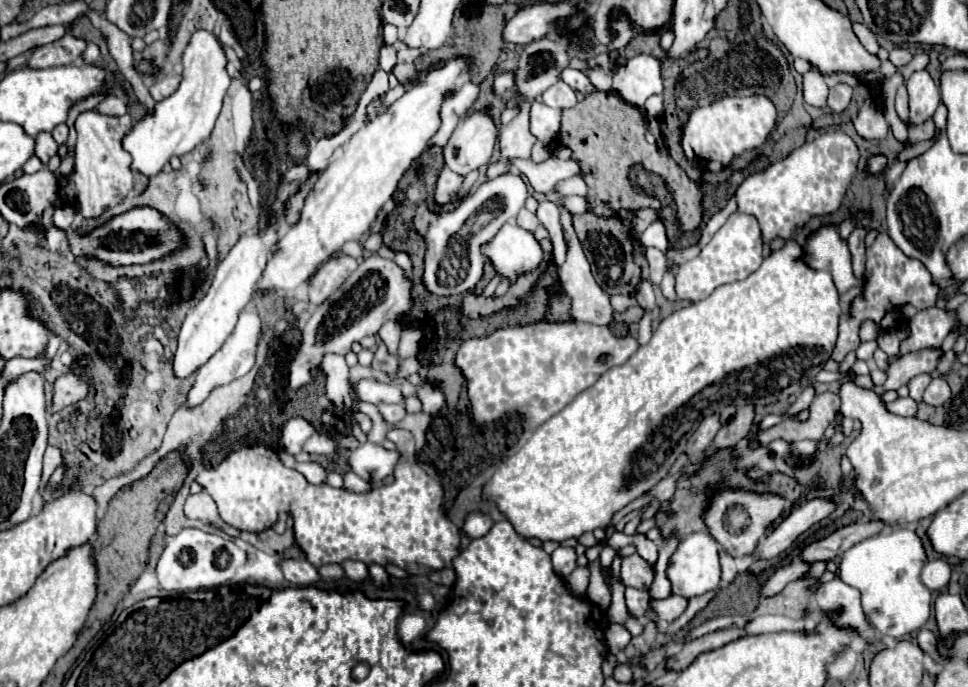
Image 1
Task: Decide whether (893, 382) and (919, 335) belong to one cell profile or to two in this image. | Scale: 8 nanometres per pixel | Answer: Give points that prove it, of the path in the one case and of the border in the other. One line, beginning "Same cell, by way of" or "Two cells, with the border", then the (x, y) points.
Two cells, with the border (889, 365), (892, 365), (902, 356), (918, 352), (918, 350), (940, 349)

